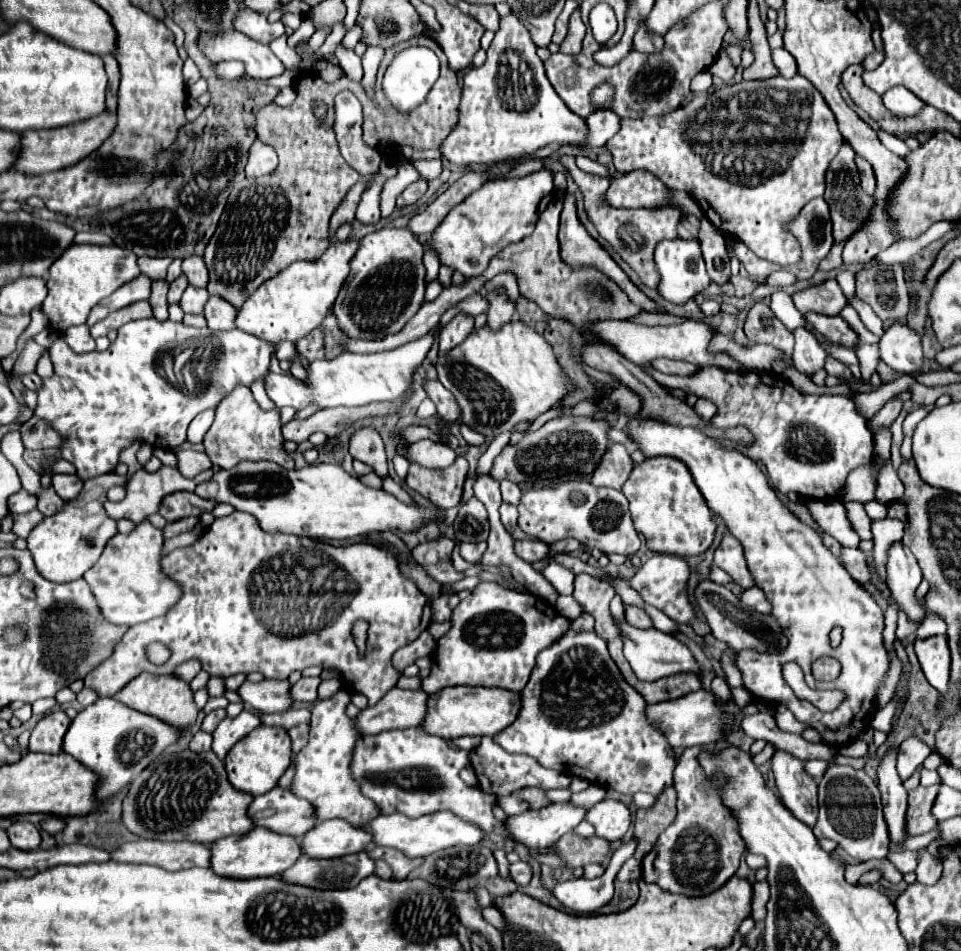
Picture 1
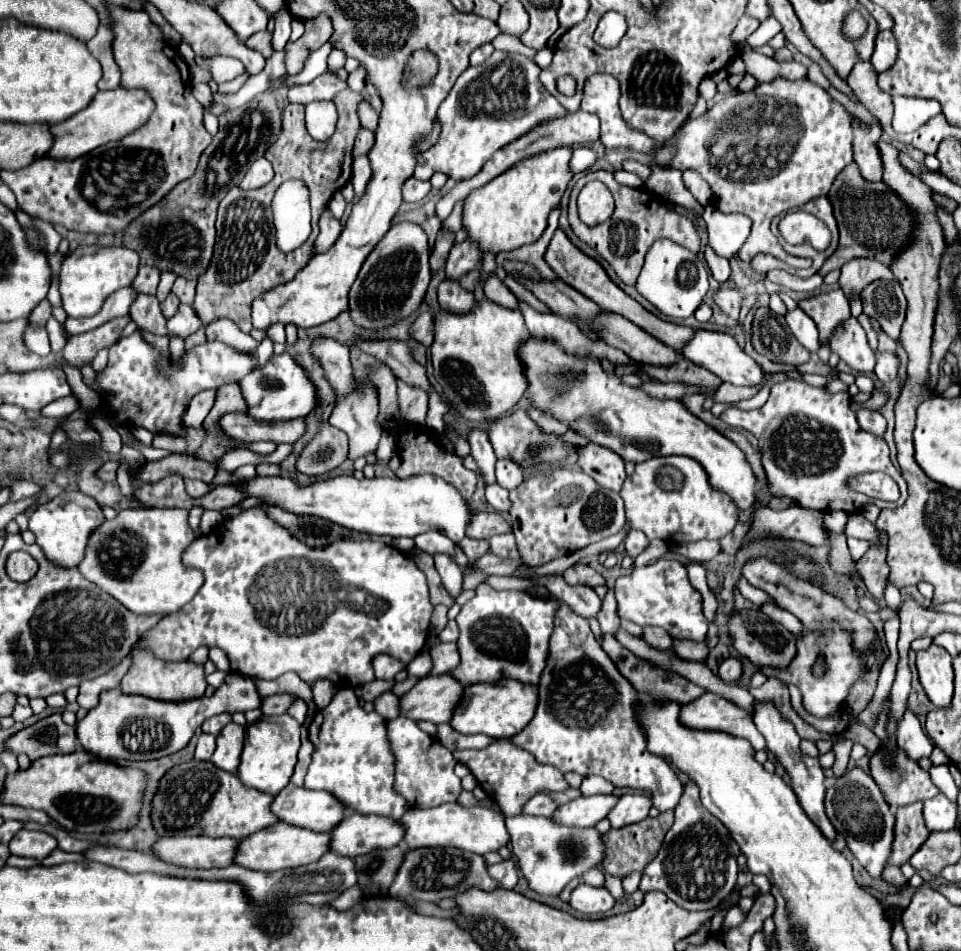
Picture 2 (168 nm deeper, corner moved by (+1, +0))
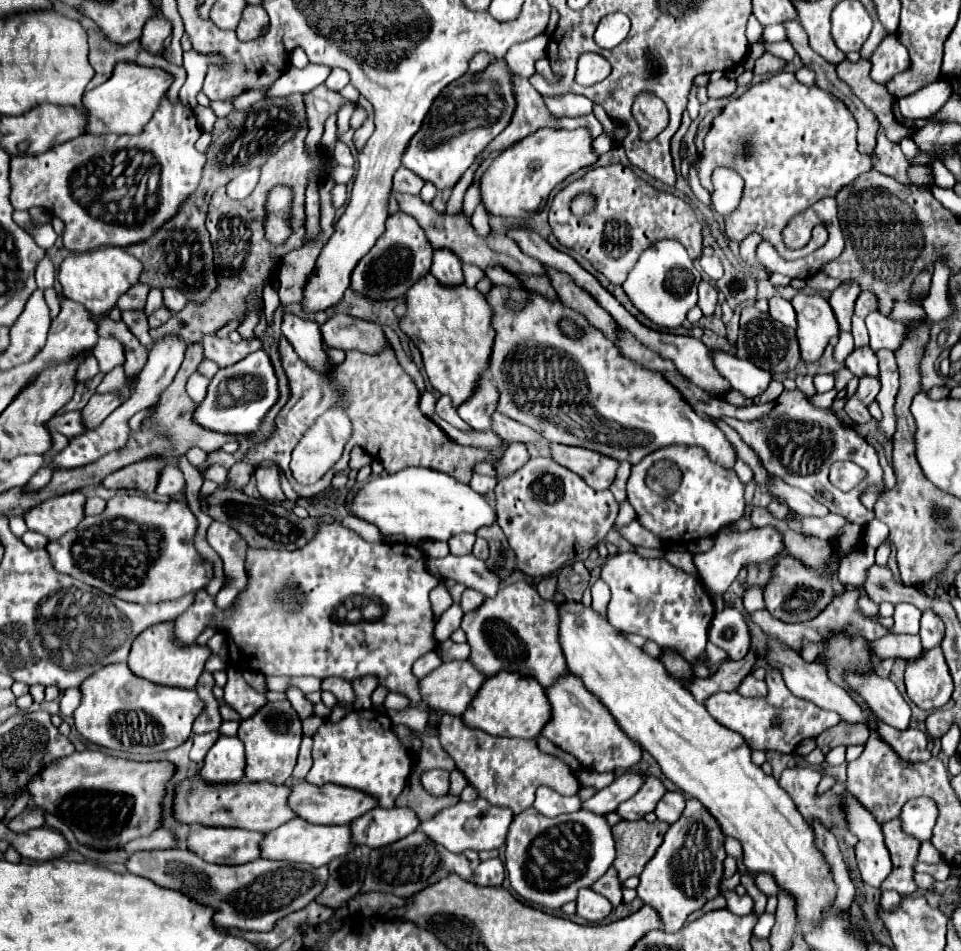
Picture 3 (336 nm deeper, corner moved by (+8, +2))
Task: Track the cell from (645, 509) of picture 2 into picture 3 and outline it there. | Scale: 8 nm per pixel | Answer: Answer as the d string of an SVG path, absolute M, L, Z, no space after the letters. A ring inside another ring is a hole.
M666 446L648 454L642 462L632 466L632 476L628 480L628 502L636 510L636 518L662 540L688 544L692 540L708 538L718 534L724 526L736 522L744 514L744 486L732 468L722 468L714 464L700 446ZM658 460L672 460L680 472L680 488L668 498L654 494L644 478L648 468Z

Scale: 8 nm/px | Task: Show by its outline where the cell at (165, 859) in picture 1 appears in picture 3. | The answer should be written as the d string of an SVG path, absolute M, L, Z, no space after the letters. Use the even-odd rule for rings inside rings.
M194 826L188 836L188 848L212 864L244 864L260 858L262 840L262 832Z

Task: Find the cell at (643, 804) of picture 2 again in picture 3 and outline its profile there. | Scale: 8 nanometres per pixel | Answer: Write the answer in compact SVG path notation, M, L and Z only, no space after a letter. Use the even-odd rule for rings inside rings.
M650 776L646 784L630 800L620 804L616 812L624 820L640 820L646 812L654 812L656 804L662 800L664 794L666 794L666 786L662 784L662 780L656 776Z

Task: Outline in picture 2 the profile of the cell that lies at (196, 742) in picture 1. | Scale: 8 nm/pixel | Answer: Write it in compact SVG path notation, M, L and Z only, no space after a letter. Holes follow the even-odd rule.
M201 734L195 748L195 760L209 760L215 752L215 736Z

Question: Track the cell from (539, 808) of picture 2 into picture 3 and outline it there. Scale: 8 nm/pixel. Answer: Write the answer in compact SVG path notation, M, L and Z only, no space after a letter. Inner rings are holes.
M540 786L536 790L534 808L544 816L556 816L556 814L562 814L562 812L580 810L582 800L580 800L580 796L562 796L548 786Z

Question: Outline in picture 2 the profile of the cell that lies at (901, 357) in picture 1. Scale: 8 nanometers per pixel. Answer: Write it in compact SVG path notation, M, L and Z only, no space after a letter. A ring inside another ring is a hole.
M877 352L877 366L875 366L875 376L881 382L893 380L899 372L899 356L895 352Z

